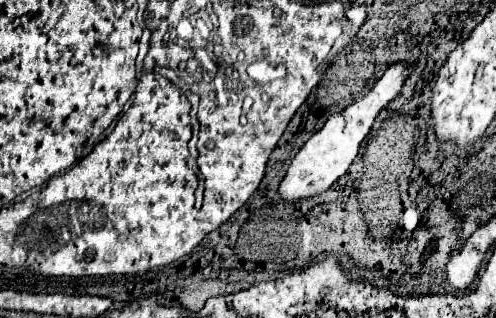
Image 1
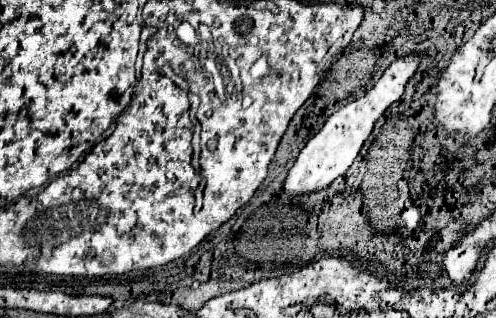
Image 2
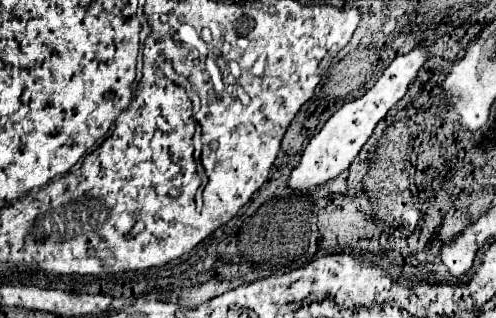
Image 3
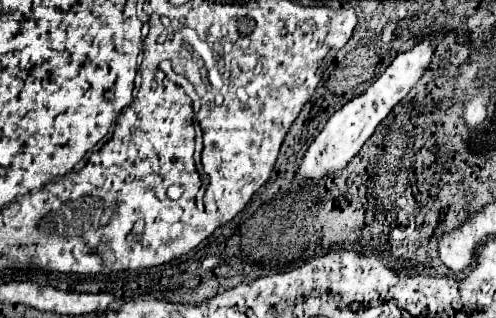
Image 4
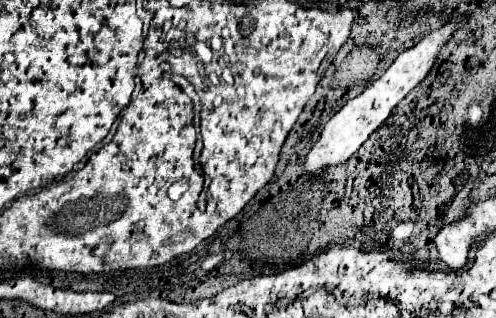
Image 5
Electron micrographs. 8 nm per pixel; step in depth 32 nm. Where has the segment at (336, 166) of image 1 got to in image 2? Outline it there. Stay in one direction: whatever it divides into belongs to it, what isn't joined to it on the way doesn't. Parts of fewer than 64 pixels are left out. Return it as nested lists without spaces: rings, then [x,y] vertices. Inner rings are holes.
[[[408,54],[404,58],[396,58],[380,76],[380,80],[376,82],[376,86],[372,90],[368,90],[362,98],[346,104],[344,108],[340,108],[338,112],[334,112],[326,124],[322,126],[322,130],[312,136],[308,140],[308,144],[304,146],[304,150],[300,152],[298,160],[294,162],[294,166],[288,172],[286,184],[284,184],[284,192],[298,196],[298,194],[310,194],[316,190],[326,188],[336,176],[342,176],[350,164],[354,162],[354,158],[358,156],[362,144],[366,142],[366,138],[370,136],[374,124],[378,122],[380,116],[384,116],[384,112],[402,98],[404,88],[408,84],[408,80],[414,76],[414,72],[420,66],[420,54]]]

